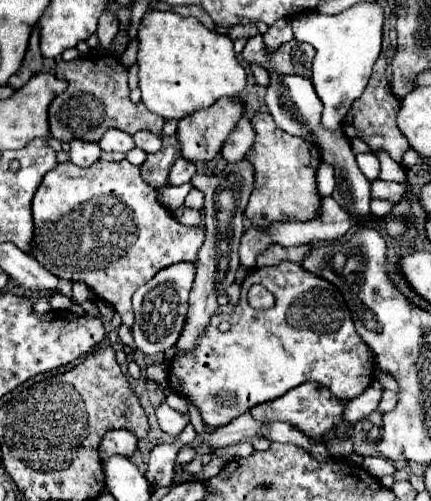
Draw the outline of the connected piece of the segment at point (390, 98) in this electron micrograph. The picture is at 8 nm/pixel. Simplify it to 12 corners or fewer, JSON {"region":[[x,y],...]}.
{"region":[[380,54],[342,130],[394,162],[410,146],[396,126],[400,100]]}

